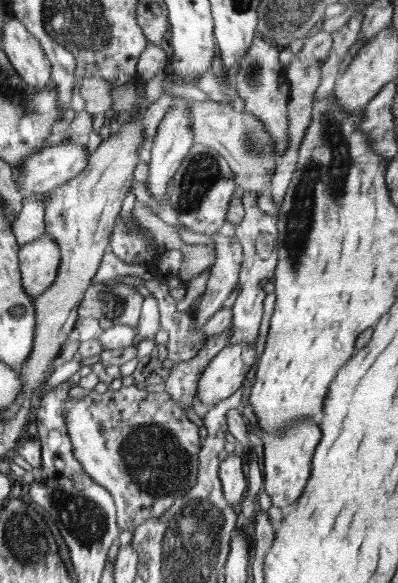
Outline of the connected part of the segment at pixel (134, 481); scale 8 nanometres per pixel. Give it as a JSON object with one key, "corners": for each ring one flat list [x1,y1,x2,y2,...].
{"corners":[[134,384,115,392,108,389,104,394,89,391,87,396,70,403,65,424,75,458,82,464,83,470,113,498,116,523,121,530,133,532,146,520,165,514,196,483,198,454,202,447,199,427,189,420,186,412,166,390,156,394,139,390]]}

